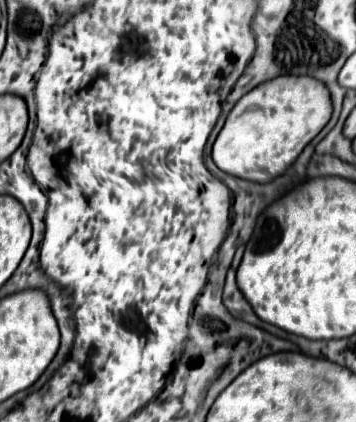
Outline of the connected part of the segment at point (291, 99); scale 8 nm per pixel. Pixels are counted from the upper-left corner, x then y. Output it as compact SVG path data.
M278 76L236 102L214 142L212 158L220 170L232 176L268 182L284 174L304 146L328 124L330 116L330 92L320 80L312 76Z

